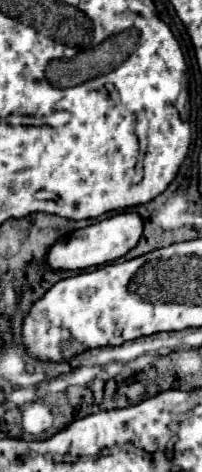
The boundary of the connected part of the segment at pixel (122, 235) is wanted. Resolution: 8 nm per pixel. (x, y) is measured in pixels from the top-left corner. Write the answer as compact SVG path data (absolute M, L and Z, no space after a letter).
M116 214L92 226L80 228L70 238L58 240L46 254L48 270L86 270L92 266L102 266L106 262L114 262L124 256L142 236L142 218L138 214Z

